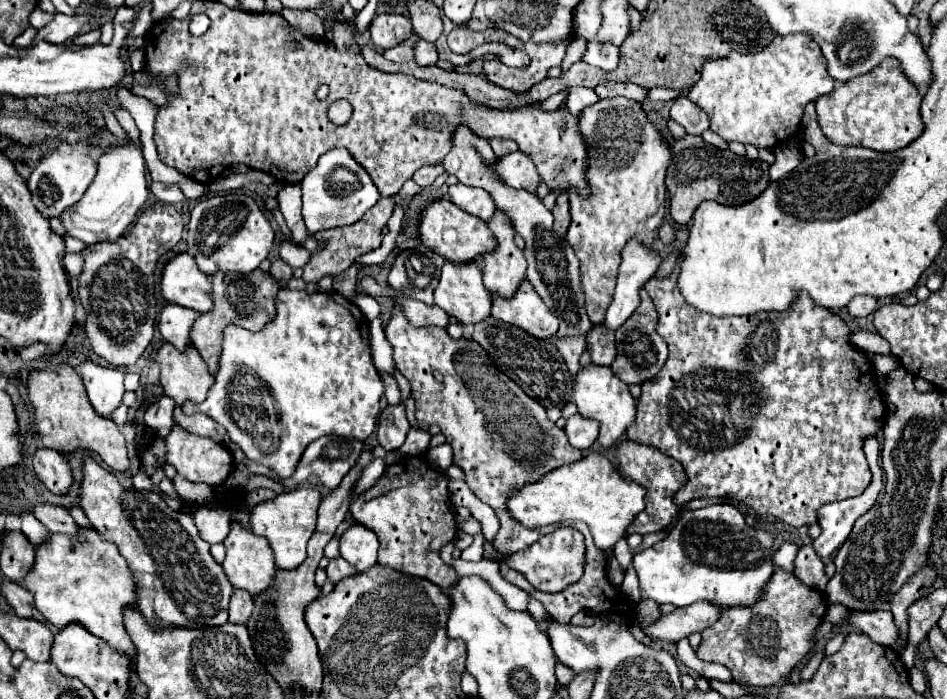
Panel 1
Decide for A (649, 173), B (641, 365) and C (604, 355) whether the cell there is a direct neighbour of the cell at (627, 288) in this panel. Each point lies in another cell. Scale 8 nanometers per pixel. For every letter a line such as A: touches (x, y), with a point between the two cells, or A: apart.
A: touches (618, 270)
B: touches (633, 312)
C: touches (608, 327)

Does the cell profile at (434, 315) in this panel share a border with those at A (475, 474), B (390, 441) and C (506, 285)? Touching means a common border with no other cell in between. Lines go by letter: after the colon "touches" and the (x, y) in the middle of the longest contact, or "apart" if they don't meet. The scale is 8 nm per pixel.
A: touches (412, 323)
B: apart
C: apart

